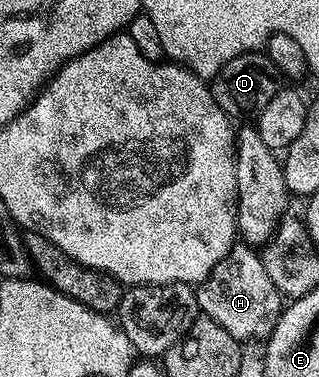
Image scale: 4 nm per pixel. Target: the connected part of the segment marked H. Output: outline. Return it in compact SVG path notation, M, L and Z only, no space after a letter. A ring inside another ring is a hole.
M245 244L234 245L228 252L228 256L224 256L224 260L220 260L220 264L216 264L216 268L212 268L209 276L200 283L196 293L199 311L205 317L216 320L216 324L220 324L220 328L232 332L232 336L239 340L269 338L284 309L284 295L276 288L276 284L272 284L272 276L268 276L268 272L264 268L261 253L255 247Z

